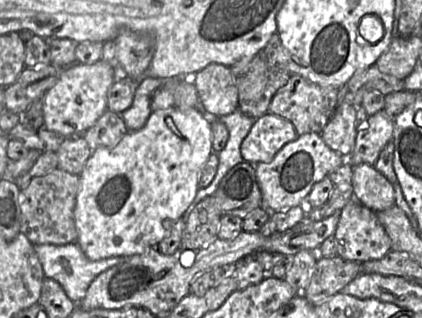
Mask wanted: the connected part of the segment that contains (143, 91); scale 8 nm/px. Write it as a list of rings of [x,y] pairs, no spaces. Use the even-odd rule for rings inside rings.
[[[146,77],[140,82],[132,105],[121,113],[129,131],[137,131],[145,126],[152,113],[151,101],[153,94],[164,81],[163,78]]]

